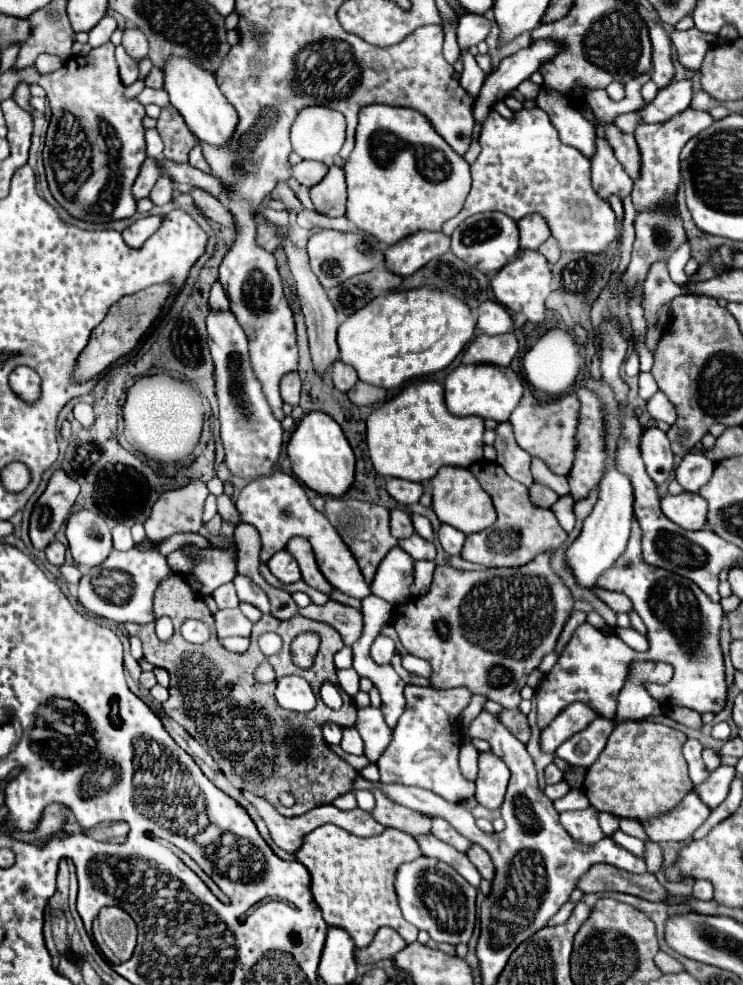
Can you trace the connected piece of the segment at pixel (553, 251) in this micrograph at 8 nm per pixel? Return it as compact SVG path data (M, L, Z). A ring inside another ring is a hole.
M548 238L540 248L538 248L538 252L550 262L550 264L554 264L554 262L558 262L558 256L560 256L560 248L558 248L558 244L556 244L556 240L554 238Z

